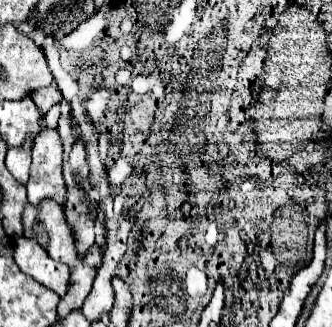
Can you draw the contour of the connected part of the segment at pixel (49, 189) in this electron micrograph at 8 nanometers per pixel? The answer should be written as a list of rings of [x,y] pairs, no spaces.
[[[44,130],[38,134],[32,148],[30,180],[26,188],[32,204],[38,204],[44,198],[54,198],[58,204],[64,204],[66,188],[62,178],[62,142],[56,130]]]

